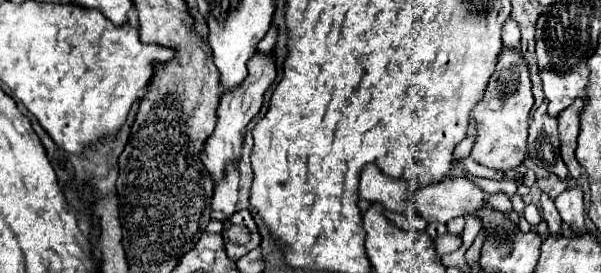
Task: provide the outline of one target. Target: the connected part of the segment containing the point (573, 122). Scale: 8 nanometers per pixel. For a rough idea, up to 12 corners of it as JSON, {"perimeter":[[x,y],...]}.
{"perimeter":[[582,98],[558,114],[560,154],[572,178],[582,166],[574,150],[580,128]]}

